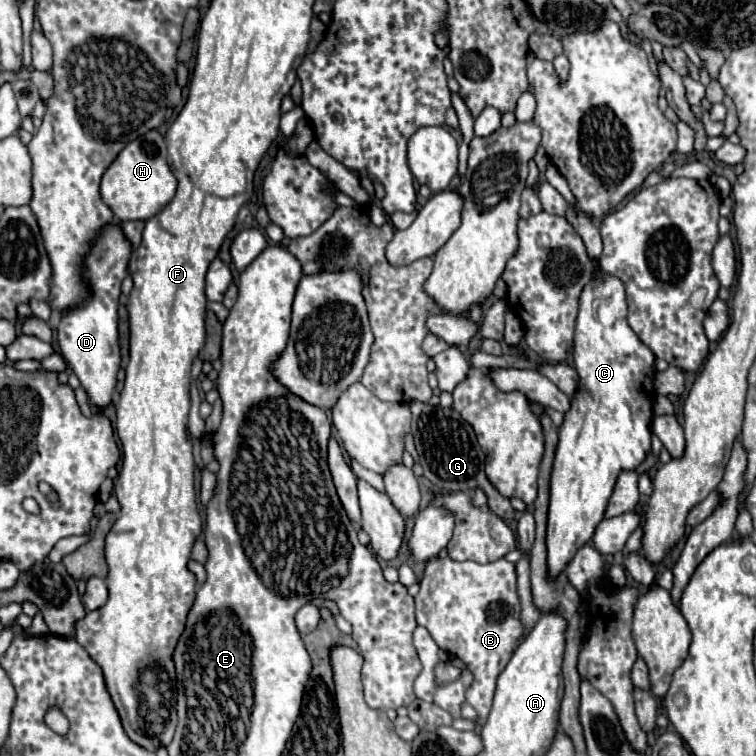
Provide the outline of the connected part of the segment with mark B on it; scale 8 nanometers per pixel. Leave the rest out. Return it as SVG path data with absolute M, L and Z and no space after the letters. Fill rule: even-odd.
M435 557L425 563L419 587L415 595L417 623L431 633L443 651L459 657L473 673L473 683L465 699L477 711L477 725L483 727L493 703L495 681L525 635L519 621L515 565L505 559L481 565L475 561Z

